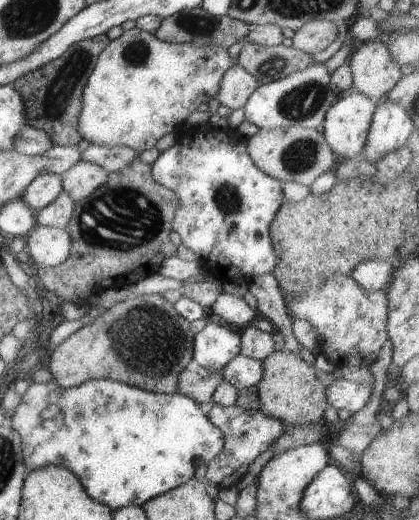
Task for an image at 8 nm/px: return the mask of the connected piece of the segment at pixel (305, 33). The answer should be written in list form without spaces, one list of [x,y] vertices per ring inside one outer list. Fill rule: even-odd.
[[[326,20],[308,21],[295,30],[291,45],[307,54],[318,53],[326,49],[337,35],[337,22]]]

